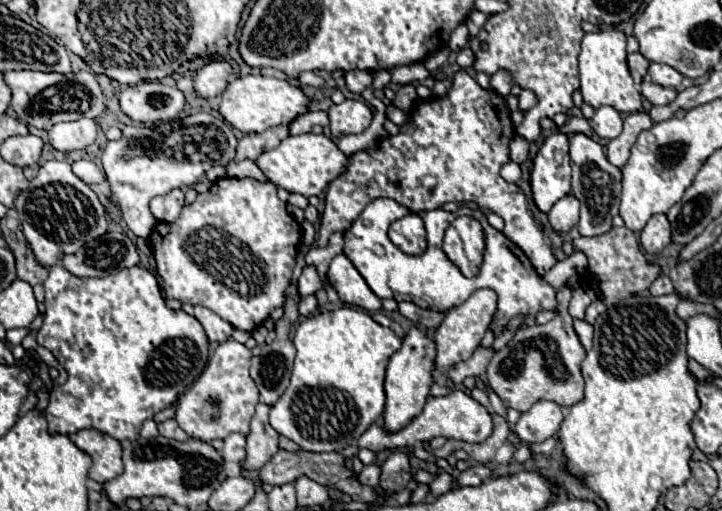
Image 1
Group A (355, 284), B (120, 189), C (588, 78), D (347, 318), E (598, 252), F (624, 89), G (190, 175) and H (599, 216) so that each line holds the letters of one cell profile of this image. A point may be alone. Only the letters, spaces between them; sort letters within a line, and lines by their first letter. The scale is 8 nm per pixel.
A
B G
C F
D
E
H

